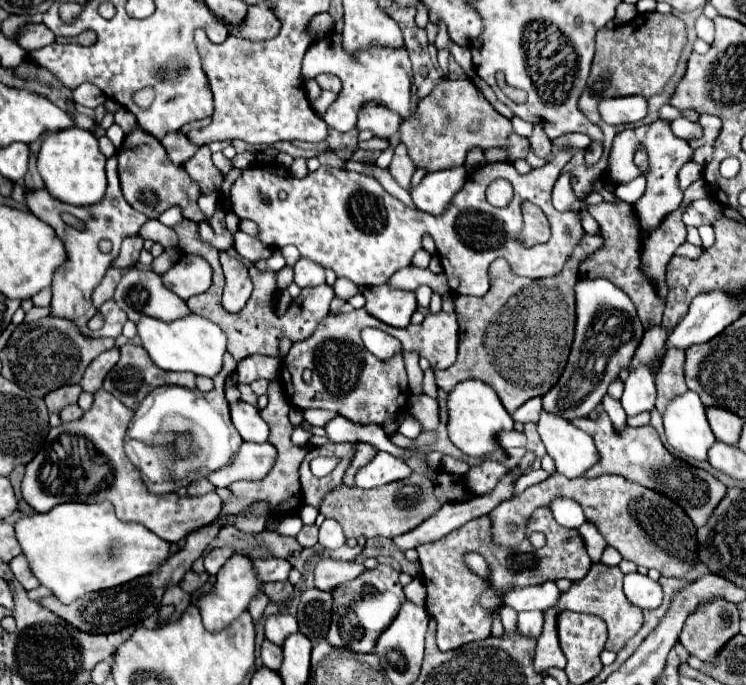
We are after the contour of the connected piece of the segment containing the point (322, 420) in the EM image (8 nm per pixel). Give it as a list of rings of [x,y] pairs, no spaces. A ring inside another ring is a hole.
[[[304,410],[306,422],[312,424],[312,426],[320,426],[320,428],[324,428],[324,424],[328,424],[328,420],[332,420],[332,416],[336,416],[336,412],[328,412],[328,410]]]

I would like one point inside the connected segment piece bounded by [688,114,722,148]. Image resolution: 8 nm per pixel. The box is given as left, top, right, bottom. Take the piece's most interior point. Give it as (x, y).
(711, 125)

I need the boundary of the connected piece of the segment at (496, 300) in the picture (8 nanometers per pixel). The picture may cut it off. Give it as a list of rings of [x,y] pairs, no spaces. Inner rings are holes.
[[[584,234],[584,240],[574,248],[562,272],[538,280],[514,276],[504,258],[494,260],[490,264],[492,288],[488,294],[482,298],[454,296],[460,324],[458,358],[446,370],[432,368],[438,388],[450,392],[462,380],[482,380],[496,390],[510,414],[530,398],[544,396],[562,376],[574,340],[574,284],[578,280],[578,266],[600,246],[600,236]]]

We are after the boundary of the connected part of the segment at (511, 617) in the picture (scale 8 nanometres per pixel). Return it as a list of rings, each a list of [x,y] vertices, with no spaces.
[[[502,606],[500,608],[500,618],[502,618],[502,624],[504,624],[504,630],[512,632],[514,626],[516,626],[516,612],[508,606]]]

